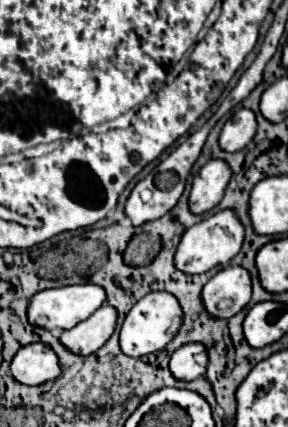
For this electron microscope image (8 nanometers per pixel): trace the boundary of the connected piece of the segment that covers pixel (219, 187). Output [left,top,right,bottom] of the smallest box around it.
[188,159,232,215]

